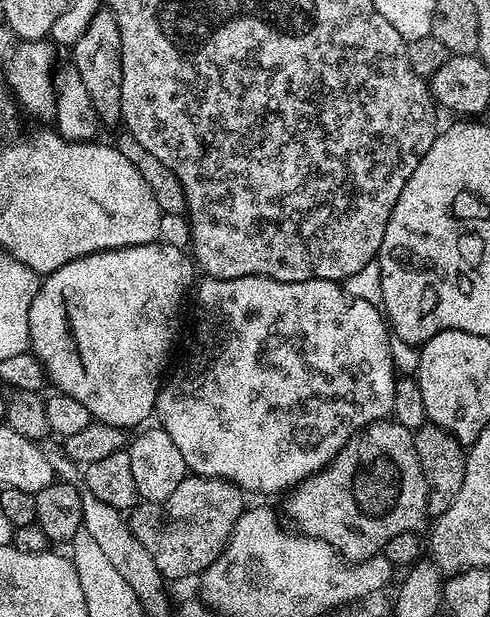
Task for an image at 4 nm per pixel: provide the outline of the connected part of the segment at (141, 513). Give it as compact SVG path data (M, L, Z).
M190 473L164 501L139 502L129 512L128 522L136 541L140 541L152 561L156 561L156 569L160 569L163 580L186 579L189 575L198 577L226 548L236 521L247 510L245 498L242 488L227 479Z

